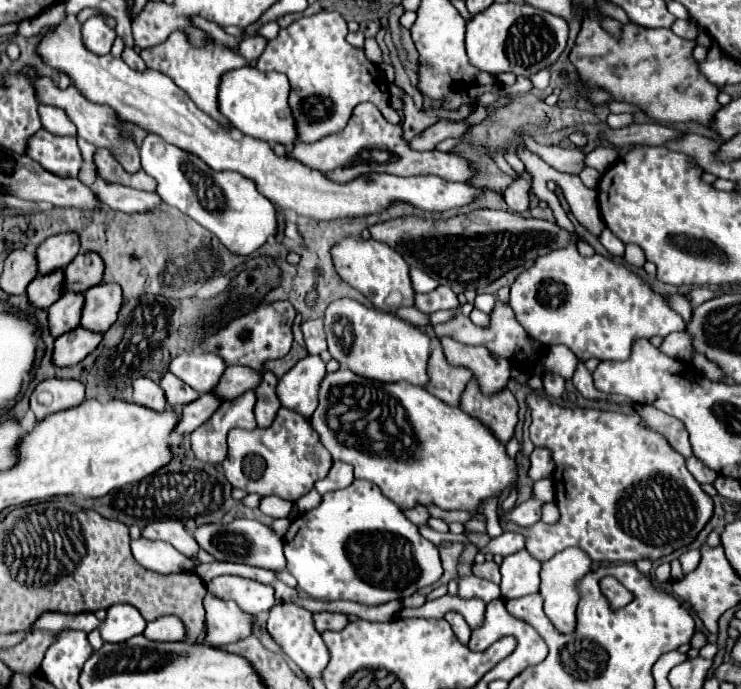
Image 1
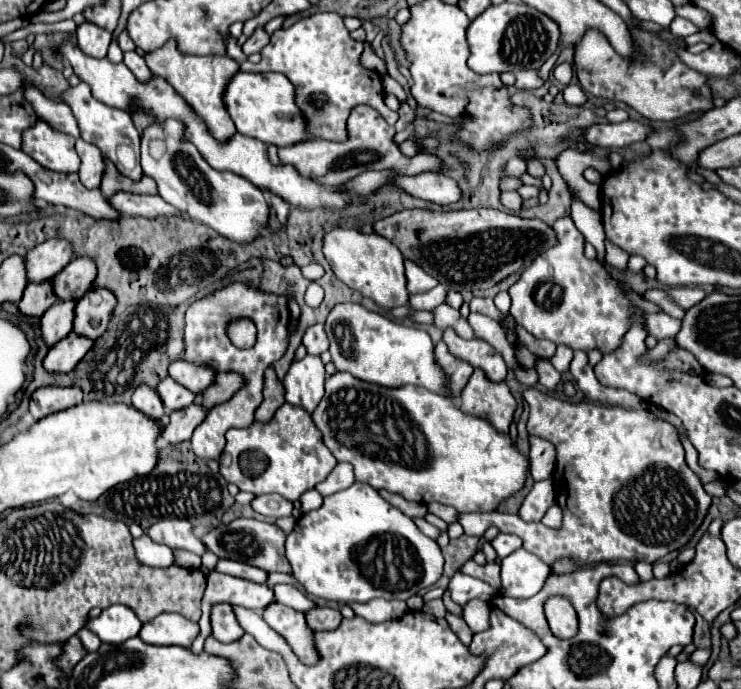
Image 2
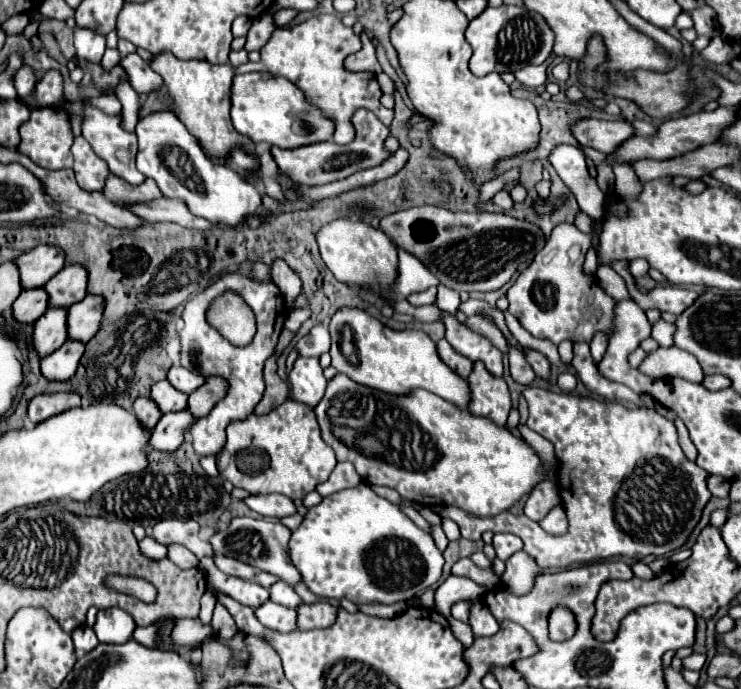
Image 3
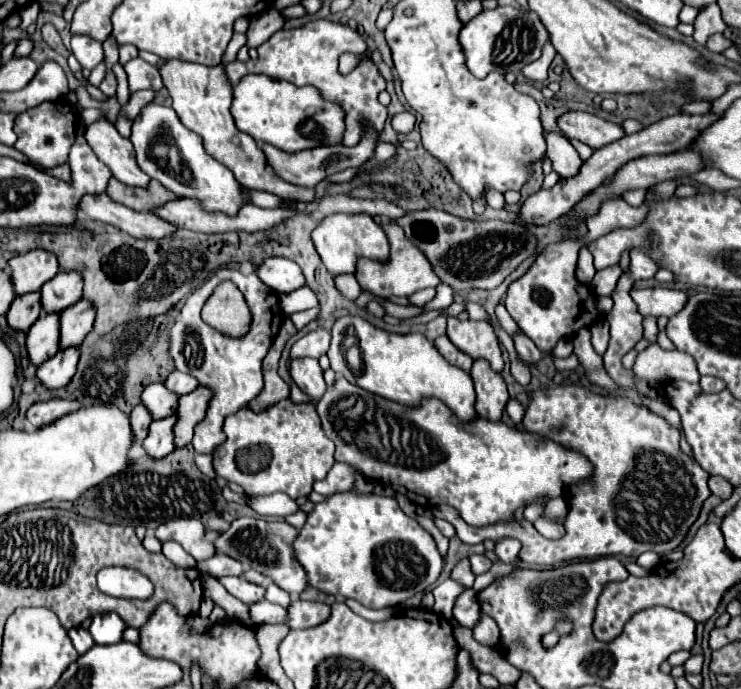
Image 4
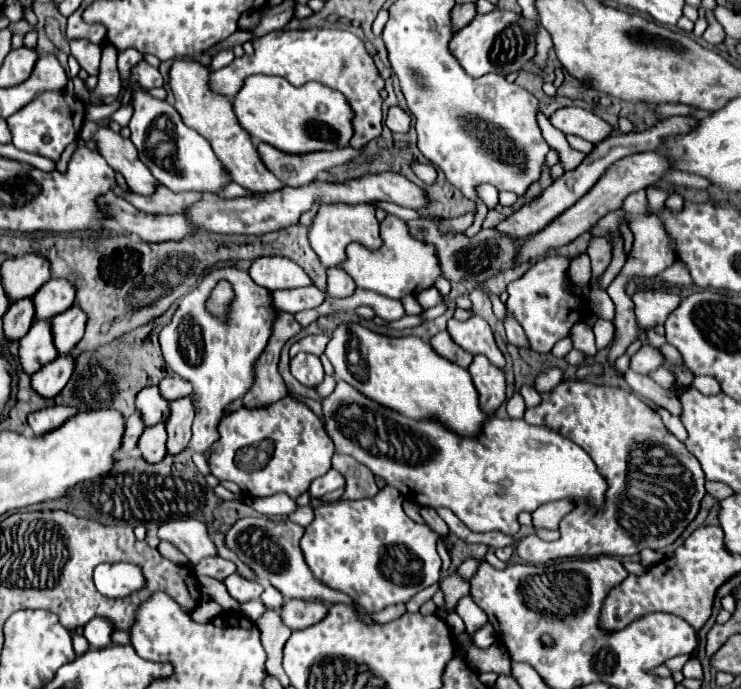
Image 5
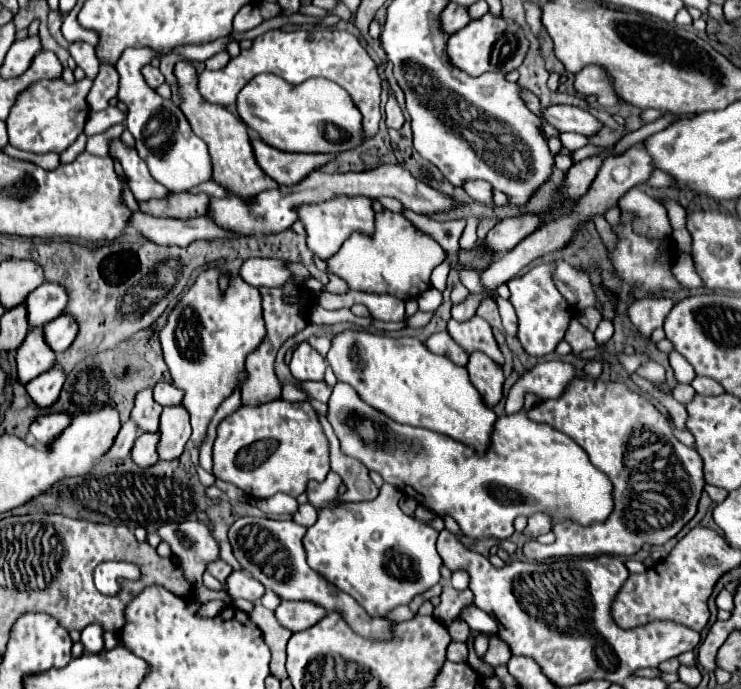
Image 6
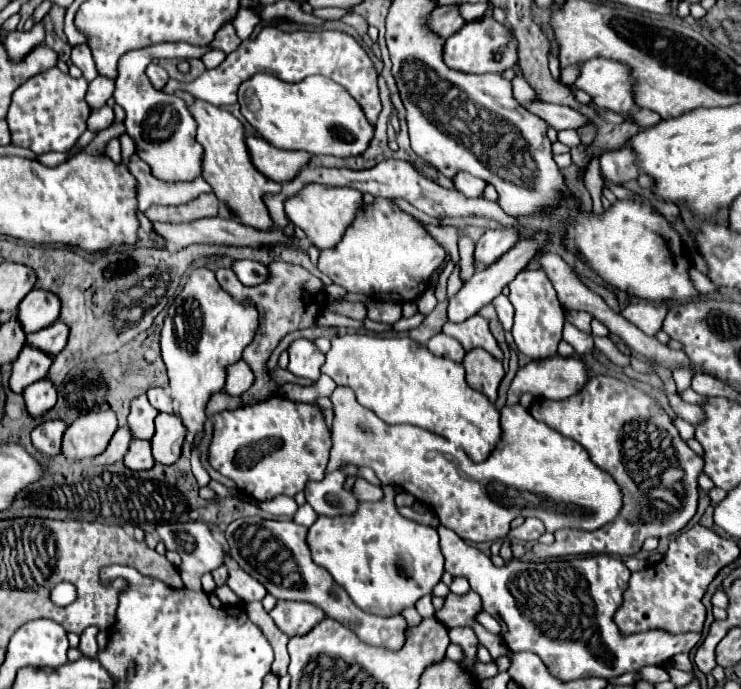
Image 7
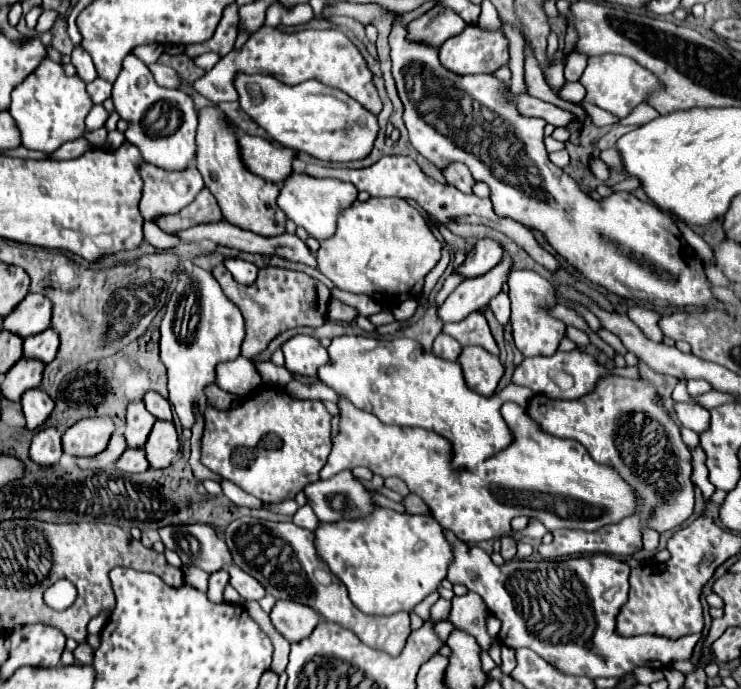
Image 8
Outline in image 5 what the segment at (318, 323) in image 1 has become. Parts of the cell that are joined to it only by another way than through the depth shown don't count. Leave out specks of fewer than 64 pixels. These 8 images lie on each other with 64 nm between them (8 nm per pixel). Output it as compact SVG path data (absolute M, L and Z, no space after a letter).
M316 334L316 336L306 336L302 340L298 340L289 350L290 358L294 358L298 352L312 352L316 356L322 356L328 344L328 336L326 334Z

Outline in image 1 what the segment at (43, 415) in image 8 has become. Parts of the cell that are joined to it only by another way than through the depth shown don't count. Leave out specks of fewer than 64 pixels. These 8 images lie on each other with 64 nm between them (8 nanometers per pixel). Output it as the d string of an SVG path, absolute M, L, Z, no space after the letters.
M76 328L72 332L66 332L54 344L52 364L56 364L58 368L76 366L100 344L100 340L102 340L102 334L94 334L84 328Z

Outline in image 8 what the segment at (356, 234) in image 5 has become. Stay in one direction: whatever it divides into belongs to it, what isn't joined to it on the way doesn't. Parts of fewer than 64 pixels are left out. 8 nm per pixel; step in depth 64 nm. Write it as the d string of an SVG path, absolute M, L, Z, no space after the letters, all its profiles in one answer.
M292 172L284 184L280 186L280 194L276 204L286 212L290 220L296 222L296 226L302 226L308 230L310 236L316 240L324 240L332 236L336 230L336 216L340 210L348 208L358 196L358 190L350 182L342 182L336 178L314 178L300 172Z

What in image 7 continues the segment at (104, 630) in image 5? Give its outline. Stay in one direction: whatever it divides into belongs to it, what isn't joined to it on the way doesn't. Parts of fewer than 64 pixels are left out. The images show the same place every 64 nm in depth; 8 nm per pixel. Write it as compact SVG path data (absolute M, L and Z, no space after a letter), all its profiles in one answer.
M88 626L84 630L84 634L80 636L80 652L82 656L88 656L88 658L94 658L96 652L98 652L98 646L96 646L96 634L98 634L98 626Z

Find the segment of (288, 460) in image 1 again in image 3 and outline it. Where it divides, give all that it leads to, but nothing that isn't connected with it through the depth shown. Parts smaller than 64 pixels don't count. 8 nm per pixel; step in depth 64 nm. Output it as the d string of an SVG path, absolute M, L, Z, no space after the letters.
M292 398L266 416L250 414L244 420L230 422L226 434L228 442L216 458L220 476L250 494L278 492L290 500L304 498L336 466L334 450L322 440L314 408Z

